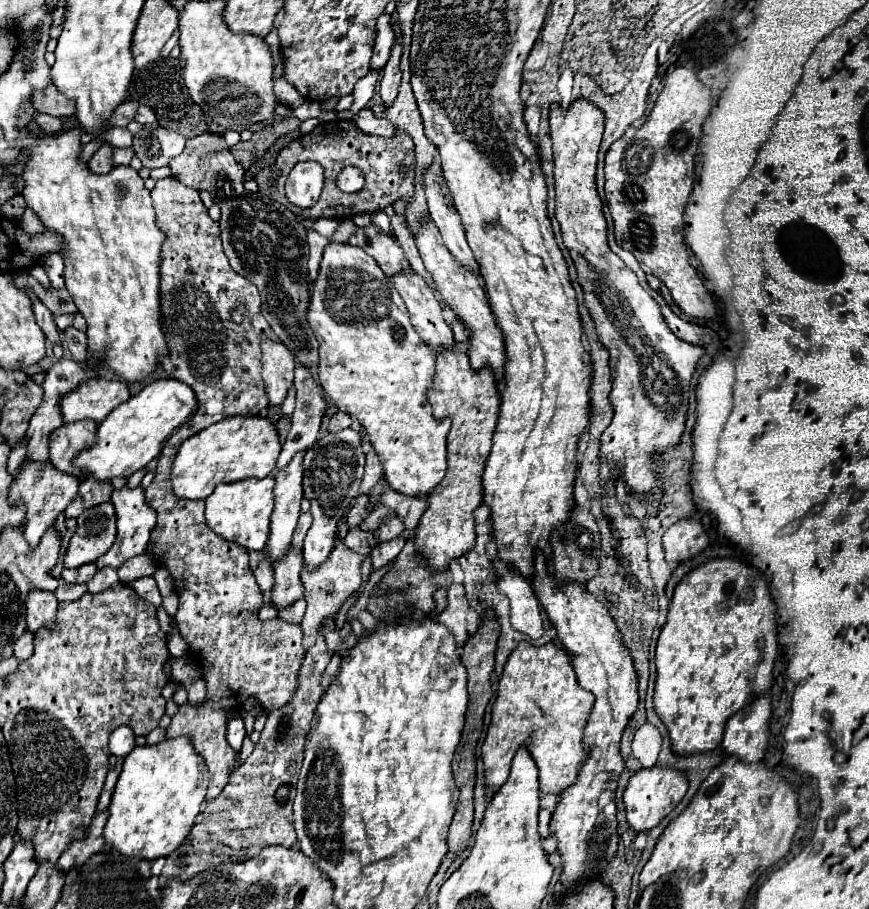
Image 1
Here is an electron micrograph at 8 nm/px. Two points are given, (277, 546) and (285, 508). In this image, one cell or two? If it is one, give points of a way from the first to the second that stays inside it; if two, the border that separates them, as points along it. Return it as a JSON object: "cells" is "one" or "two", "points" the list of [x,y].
{"cells":"one","points":[[282,526]]}

